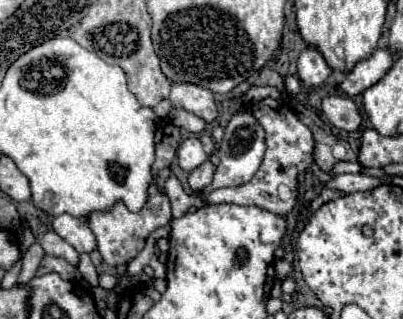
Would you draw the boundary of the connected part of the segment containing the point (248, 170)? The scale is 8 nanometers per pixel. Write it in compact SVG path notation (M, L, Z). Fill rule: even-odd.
M240 112L240 114L234 114L232 120L228 122L226 126L226 134L224 134L224 140L218 148L218 156L220 156L220 164L216 166L216 172L214 172L214 178L212 178L212 184L202 188L200 192L202 194L208 194L208 192L214 192L218 188L226 188L226 186L240 186L240 184L246 184L258 170L260 162L262 162L262 156L264 156L264 130L262 126L258 124L258 120L252 116L252 114L246 114L246 112Z

